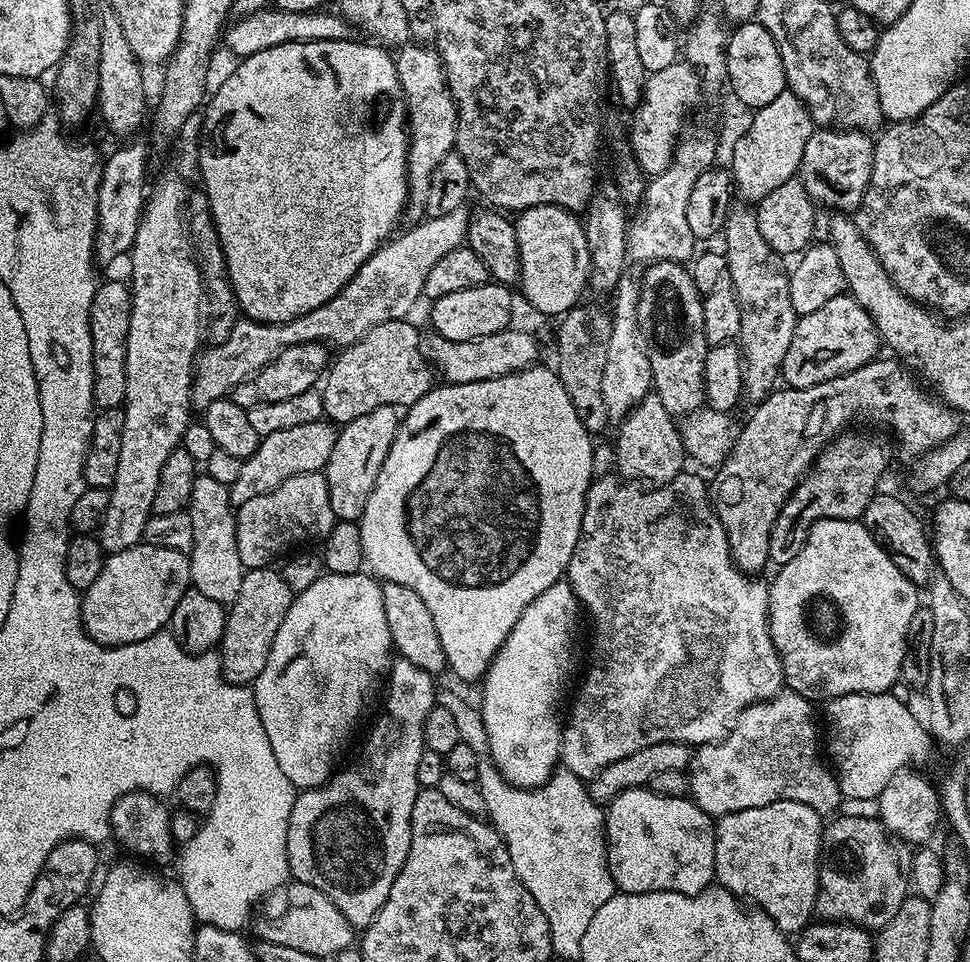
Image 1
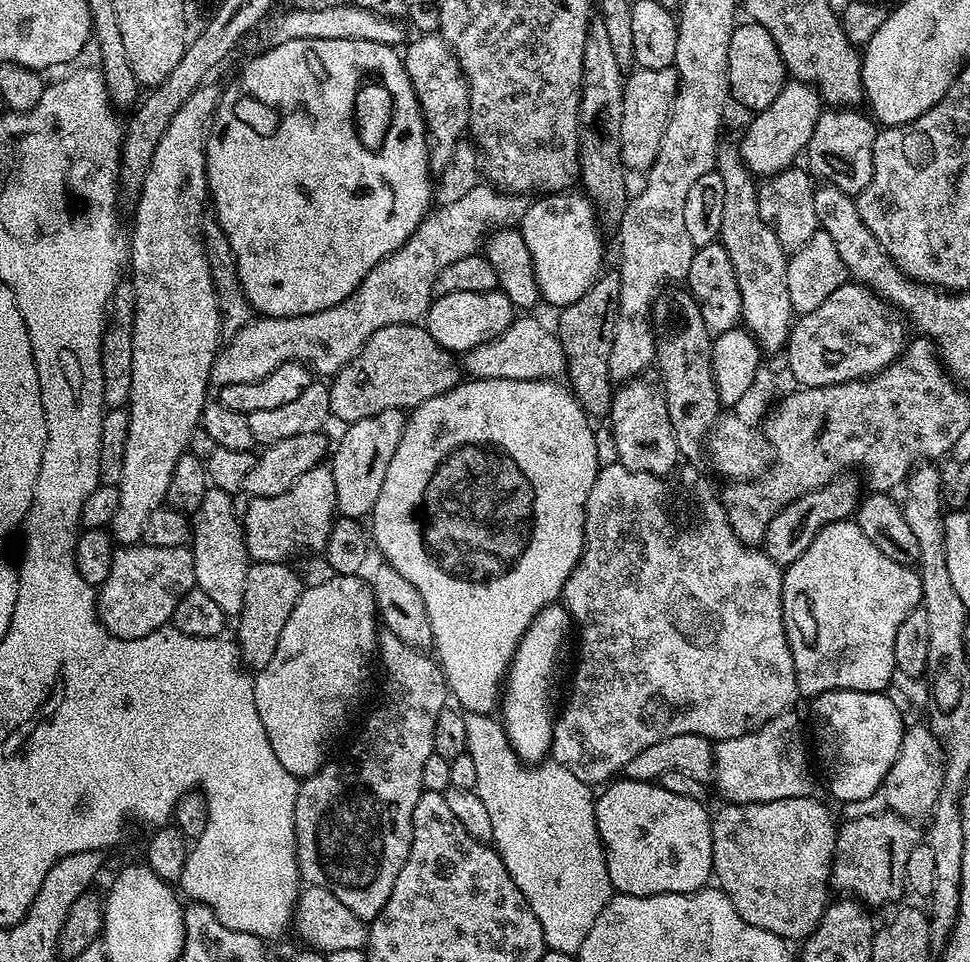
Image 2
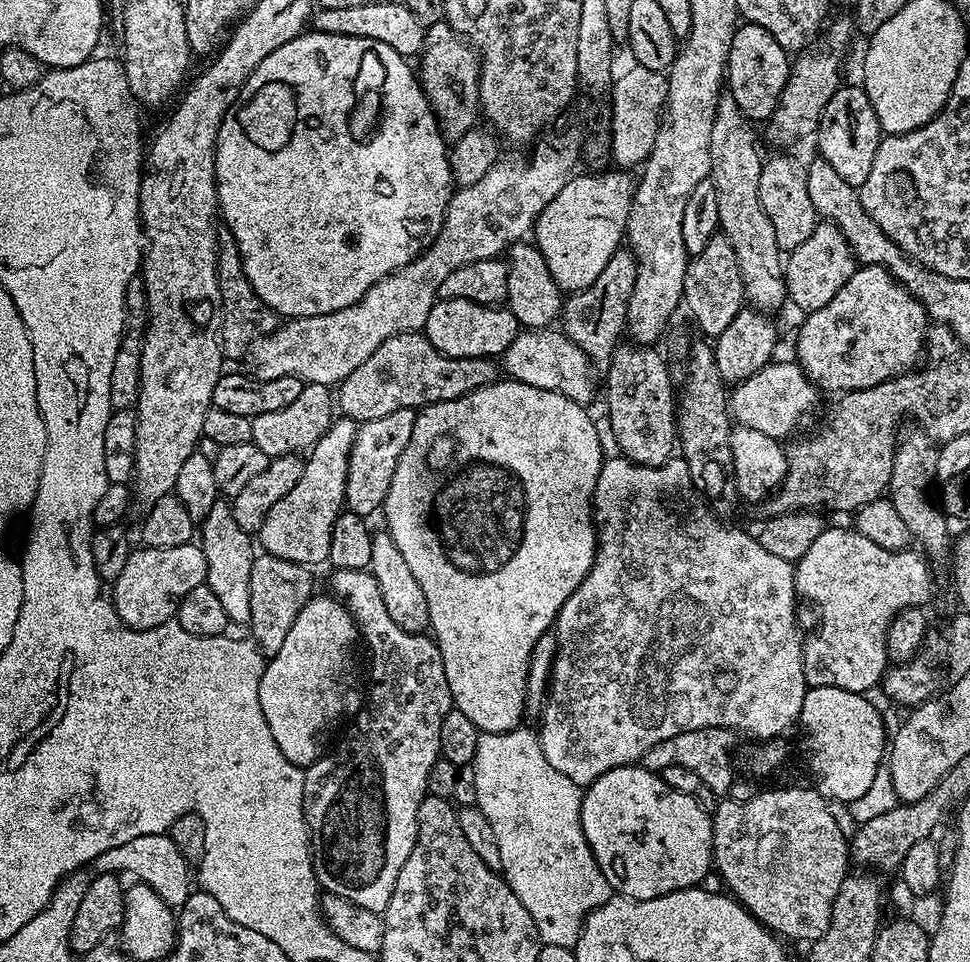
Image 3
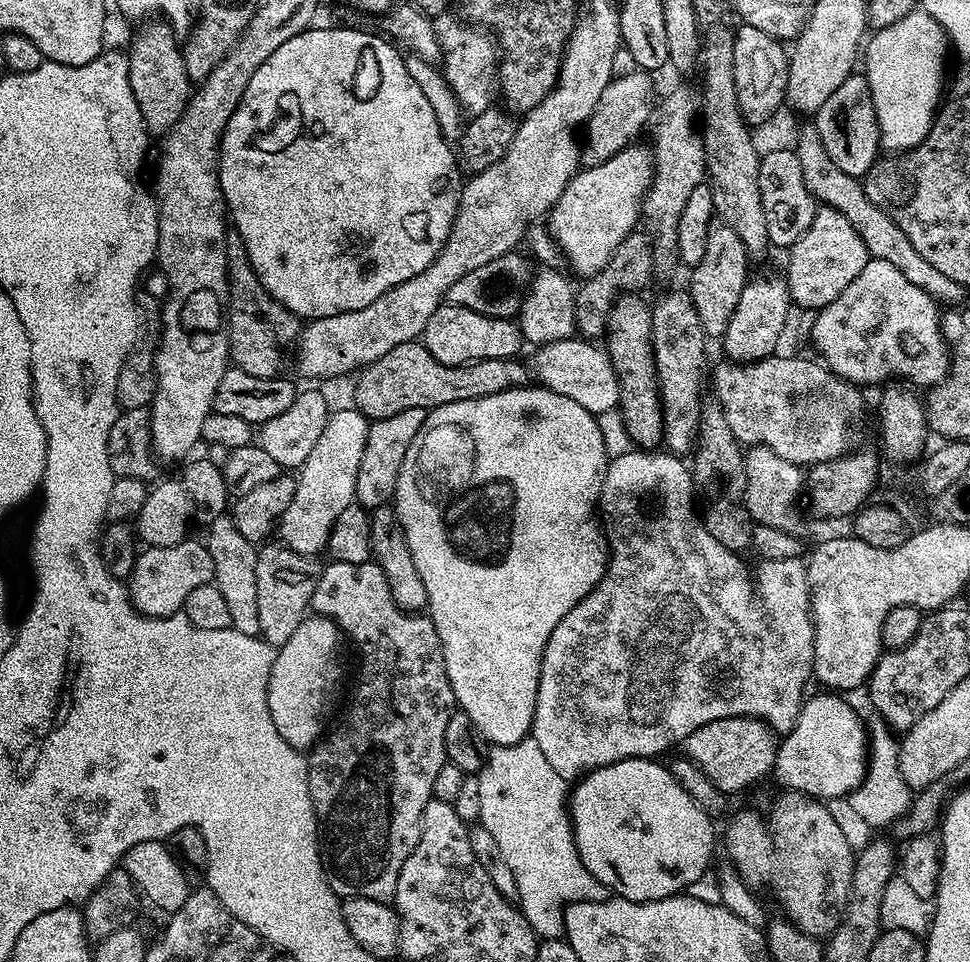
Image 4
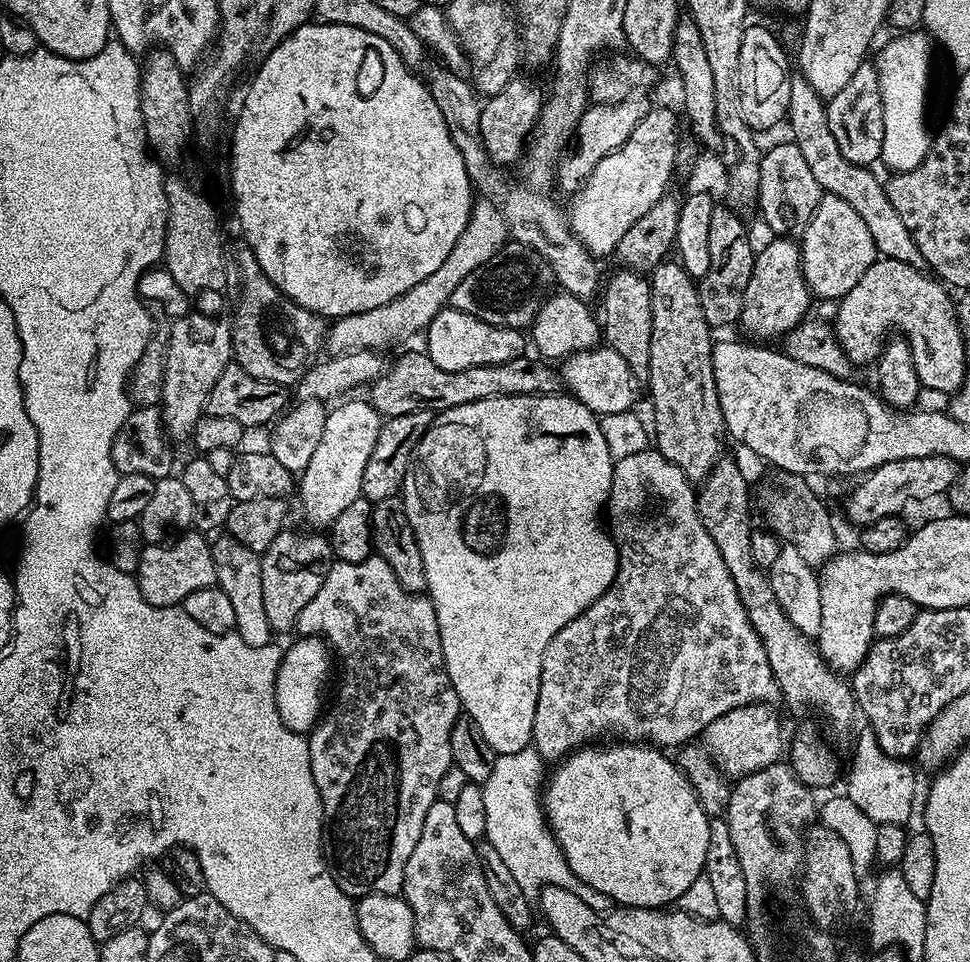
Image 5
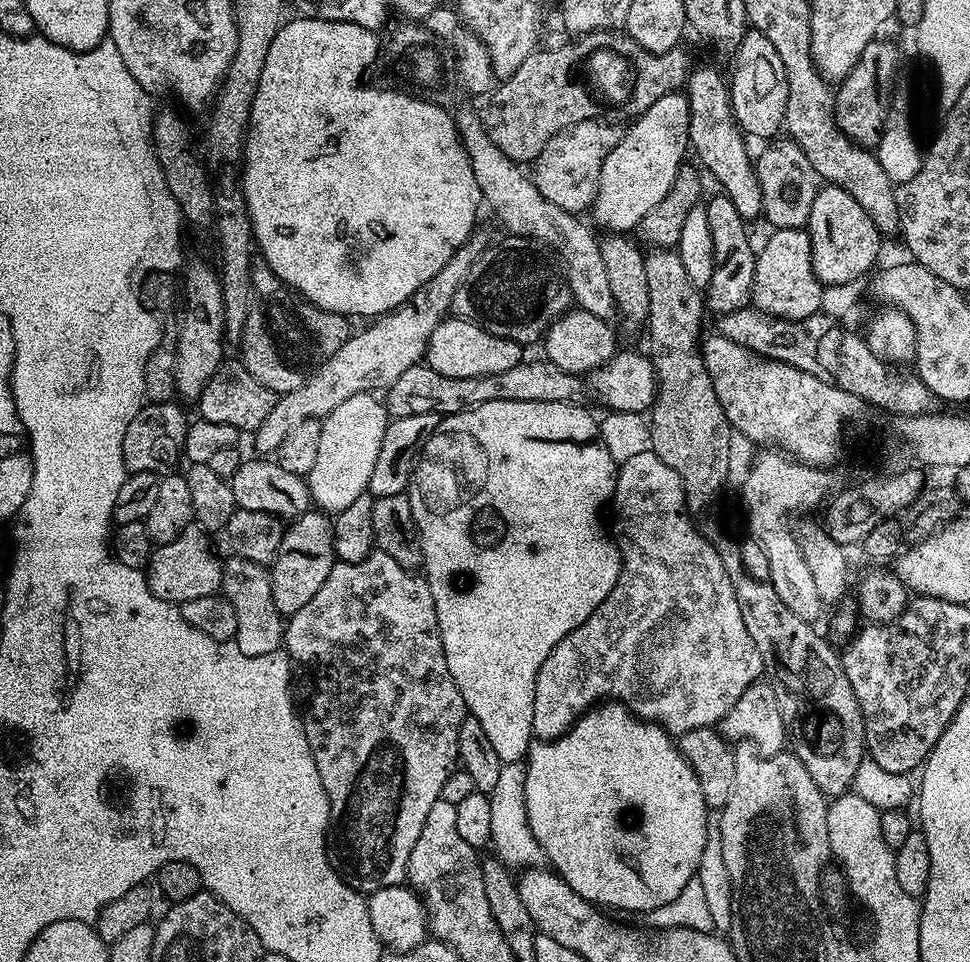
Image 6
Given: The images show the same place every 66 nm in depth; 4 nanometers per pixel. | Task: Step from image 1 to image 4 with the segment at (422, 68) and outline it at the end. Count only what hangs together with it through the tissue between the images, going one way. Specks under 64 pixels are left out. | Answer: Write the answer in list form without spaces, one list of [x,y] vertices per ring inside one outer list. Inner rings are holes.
[[[451,11],[432,17],[432,25],[440,39],[444,77],[450,90],[454,90],[461,109],[477,116],[493,107],[492,92],[494,96],[498,88],[498,45],[495,39]]]

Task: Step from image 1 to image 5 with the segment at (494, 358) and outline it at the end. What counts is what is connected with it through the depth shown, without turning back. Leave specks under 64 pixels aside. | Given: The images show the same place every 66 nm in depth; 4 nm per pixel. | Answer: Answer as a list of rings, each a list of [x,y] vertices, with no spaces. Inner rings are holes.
[[[597,346],[588,348],[585,352],[576,352],[572,356],[564,357],[558,371],[563,387],[574,399],[582,402],[582,406],[595,412],[597,417],[633,411],[638,376],[622,358],[622,354],[618,354],[618,350]]]

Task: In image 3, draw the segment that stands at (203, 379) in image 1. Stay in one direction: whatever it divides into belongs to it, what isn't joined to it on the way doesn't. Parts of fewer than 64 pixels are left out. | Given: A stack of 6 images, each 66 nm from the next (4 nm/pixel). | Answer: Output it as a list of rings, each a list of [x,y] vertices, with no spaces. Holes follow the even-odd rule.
[[[560,132],[553,144],[548,140],[535,144],[531,145],[532,157],[528,161],[501,159],[489,172],[482,174],[482,178],[478,178],[474,186],[456,188],[452,193],[452,201],[448,203],[440,232],[424,251],[397,272],[374,282],[374,286],[370,286],[370,290],[366,290],[366,294],[362,294],[362,298],[358,298],[354,306],[346,306],[346,310],[334,310],[334,314],[289,319],[273,332],[256,339],[249,345],[249,357],[253,359],[251,375],[262,381],[286,376],[298,377],[304,383],[332,388],[345,380],[362,362],[366,362],[366,358],[370,358],[370,354],[374,354],[374,350],[378,350],[378,346],[382,346],[386,338],[421,331],[430,310],[436,305],[438,286],[442,286],[442,281],[449,274],[454,274],[454,270],[470,266],[470,262],[495,260],[512,245],[521,243],[527,237],[524,235],[527,232],[529,235],[535,229],[538,214],[542,214],[542,210],[546,210],[546,206],[554,202],[562,186],[566,186],[566,182],[577,171],[576,163],[581,163],[582,160],[582,140],[579,135],[576,137],[572,132]]]

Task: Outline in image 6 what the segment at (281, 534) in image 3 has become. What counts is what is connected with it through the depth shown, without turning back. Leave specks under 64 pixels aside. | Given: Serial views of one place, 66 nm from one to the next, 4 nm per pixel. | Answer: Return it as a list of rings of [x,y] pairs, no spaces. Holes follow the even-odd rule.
[[[371,392],[353,394],[320,421],[322,435],[318,437],[318,454],[306,481],[311,503],[325,514],[346,510],[350,502],[368,492],[370,473],[378,459],[378,450],[382,450],[382,438],[390,419],[385,401],[376,399],[380,398]]]

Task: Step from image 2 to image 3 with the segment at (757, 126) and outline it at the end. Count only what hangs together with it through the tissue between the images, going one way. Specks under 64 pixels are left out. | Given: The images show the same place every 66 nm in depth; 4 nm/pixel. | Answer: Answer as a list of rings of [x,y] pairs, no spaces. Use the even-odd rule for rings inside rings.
[[[851,19],[836,20],[830,24],[826,28],[829,49],[817,47],[815,50],[805,50],[791,61],[788,81],[780,95],[780,104],[770,117],[771,123],[776,123],[777,130],[784,136],[811,137],[820,126],[826,102],[830,102],[837,88],[841,87],[840,56],[836,52],[842,51],[844,44],[851,42],[852,36],[854,37],[854,24]]]

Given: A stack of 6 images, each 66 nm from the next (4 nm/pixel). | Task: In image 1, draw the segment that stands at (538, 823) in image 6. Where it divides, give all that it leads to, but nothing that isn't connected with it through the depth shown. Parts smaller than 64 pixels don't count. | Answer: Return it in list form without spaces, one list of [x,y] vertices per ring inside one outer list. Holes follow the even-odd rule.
[[[648,786],[626,790],[607,805],[606,835],[610,874],[621,892],[677,892],[693,896],[713,883],[716,874],[714,820],[692,803],[691,799],[663,796]]]

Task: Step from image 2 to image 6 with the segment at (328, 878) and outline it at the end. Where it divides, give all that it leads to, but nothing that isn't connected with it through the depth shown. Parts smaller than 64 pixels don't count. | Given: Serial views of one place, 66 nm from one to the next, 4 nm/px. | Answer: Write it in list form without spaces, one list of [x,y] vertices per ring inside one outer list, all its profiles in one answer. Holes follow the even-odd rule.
[[[379,550],[371,552],[362,562],[346,562],[345,564],[337,562],[330,570],[330,575],[326,577],[326,582],[322,582],[322,590],[318,590],[318,594],[314,594],[314,598],[310,598],[310,602],[306,602],[306,606],[302,606],[302,610],[298,610],[293,616],[287,617],[284,626],[283,647],[286,649],[289,657],[291,657],[297,665],[309,664],[309,666],[312,667],[312,693],[308,696],[308,700],[312,705],[310,705],[305,712],[303,709],[302,719],[304,721],[306,742],[310,742],[310,750],[314,754],[314,762],[318,766],[318,775],[322,778],[322,786],[326,786],[326,794],[330,802],[330,814],[332,815],[330,821],[330,859],[332,865],[335,866],[336,871],[340,873],[340,877],[342,877],[351,888],[355,888],[356,891],[365,894],[377,892],[386,886],[404,884],[408,874],[410,850],[414,850],[414,842],[418,842],[418,834],[422,834],[422,826],[426,822],[426,813],[430,811],[430,806],[434,806],[434,802],[440,799],[440,791],[446,782],[446,778],[450,778],[450,774],[457,771],[458,761],[460,759],[460,755],[458,754],[458,730],[462,726],[466,715],[462,694],[450,674],[450,666],[446,666],[446,654],[442,646],[442,638],[440,637],[438,614],[434,606],[434,594],[430,594],[430,586],[428,585],[427,579],[425,579],[423,575],[417,574],[415,571],[398,566],[398,562],[394,562],[394,558],[390,558],[390,554]]]

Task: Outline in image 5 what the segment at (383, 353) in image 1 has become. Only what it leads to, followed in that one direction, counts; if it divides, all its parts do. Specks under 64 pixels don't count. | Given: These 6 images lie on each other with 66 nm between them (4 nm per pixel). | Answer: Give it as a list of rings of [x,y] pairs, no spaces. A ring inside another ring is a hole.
[[[427,351],[408,352],[396,360],[396,365],[385,367],[378,379],[370,385],[370,402],[381,417],[401,416],[415,412],[445,412],[448,408],[462,406],[466,402],[478,402],[482,398],[499,396],[551,396],[559,393],[562,381],[559,371],[551,363],[525,354],[510,362],[490,366],[470,366],[470,370],[442,370],[434,366]]]

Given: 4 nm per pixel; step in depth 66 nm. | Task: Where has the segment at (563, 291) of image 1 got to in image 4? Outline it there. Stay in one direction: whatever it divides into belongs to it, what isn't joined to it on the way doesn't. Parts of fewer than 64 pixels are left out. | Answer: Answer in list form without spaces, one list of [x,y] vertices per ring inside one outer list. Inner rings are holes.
[[[639,144],[624,148],[602,164],[581,167],[546,217],[552,239],[580,278],[598,274],[641,219],[644,193],[652,184],[656,161],[653,149]]]

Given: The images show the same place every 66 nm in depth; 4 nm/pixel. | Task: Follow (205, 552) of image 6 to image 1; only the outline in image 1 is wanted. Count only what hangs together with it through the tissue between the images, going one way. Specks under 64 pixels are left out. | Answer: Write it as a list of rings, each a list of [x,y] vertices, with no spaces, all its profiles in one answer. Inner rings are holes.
[[[143,542],[130,546],[130,550],[111,553],[102,574],[82,592],[80,617],[88,636],[105,648],[117,648],[165,631],[172,623],[174,606],[192,587],[188,557],[189,553]]]

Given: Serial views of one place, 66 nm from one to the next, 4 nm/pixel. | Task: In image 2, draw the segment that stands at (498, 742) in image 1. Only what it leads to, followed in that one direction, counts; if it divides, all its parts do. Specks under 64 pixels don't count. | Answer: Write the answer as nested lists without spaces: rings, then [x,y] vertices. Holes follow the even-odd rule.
[[[557,602],[544,607],[520,639],[502,685],[504,732],[508,736],[508,743],[525,762],[543,761],[552,750],[552,679],[556,676],[556,663],[560,660],[560,651],[564,648],[568,628],[570,629],[570,617],[563,603]]]

